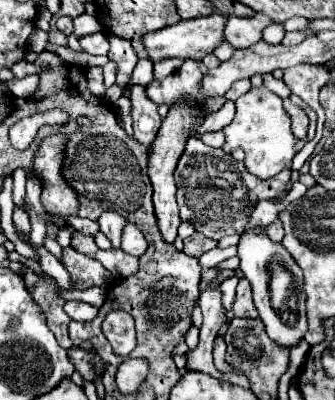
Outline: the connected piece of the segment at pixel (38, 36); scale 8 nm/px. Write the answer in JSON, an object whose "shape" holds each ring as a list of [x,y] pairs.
{"shape":[[[33,30],[33,34],[29,36],[29,46],[31,46],[31,50],[35,50],[35,52],[43,52],[45,50],[45,46],[47,46],[47,34],[43,32],[43,30]]]}

